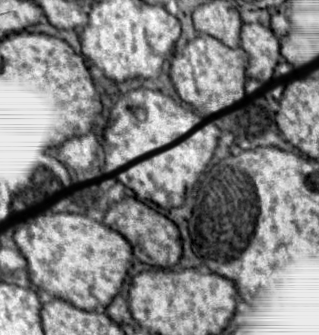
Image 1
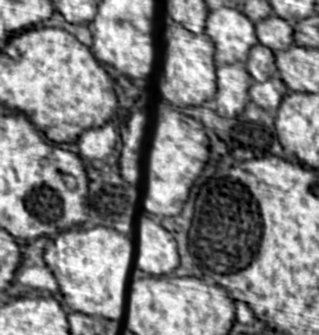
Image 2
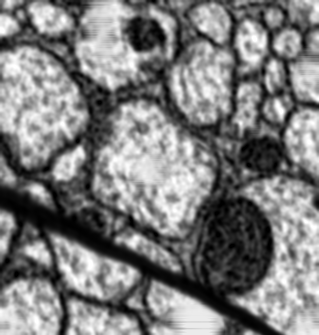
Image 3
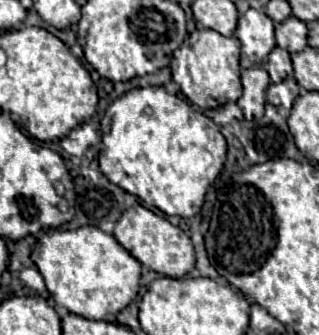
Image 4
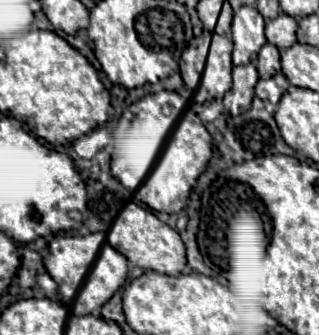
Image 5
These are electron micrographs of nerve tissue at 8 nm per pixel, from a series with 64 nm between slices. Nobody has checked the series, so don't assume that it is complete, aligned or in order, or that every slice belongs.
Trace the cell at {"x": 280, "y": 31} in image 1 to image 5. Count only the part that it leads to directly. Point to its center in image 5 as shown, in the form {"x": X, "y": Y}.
{"x": 270, "y": 8}

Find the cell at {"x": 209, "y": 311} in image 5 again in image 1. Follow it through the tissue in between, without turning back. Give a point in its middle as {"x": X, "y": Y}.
{"x": 188, "y": 309}

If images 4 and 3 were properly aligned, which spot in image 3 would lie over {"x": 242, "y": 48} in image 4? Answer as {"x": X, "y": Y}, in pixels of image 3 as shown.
{"x": 238, "y": 59}

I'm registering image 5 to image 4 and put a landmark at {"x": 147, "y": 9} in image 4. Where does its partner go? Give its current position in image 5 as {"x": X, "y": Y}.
{"x": 152, "y": 11}

